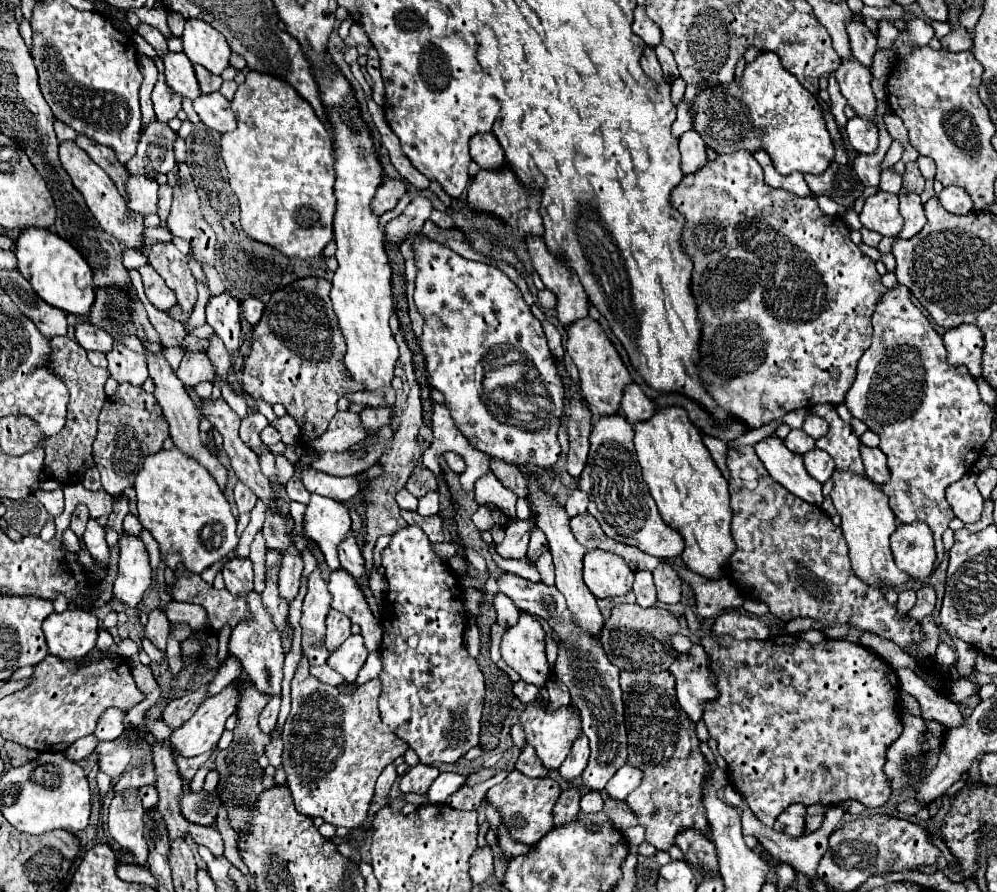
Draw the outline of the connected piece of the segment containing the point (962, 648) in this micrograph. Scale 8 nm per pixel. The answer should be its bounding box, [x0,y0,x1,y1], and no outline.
[950,636,978,678]

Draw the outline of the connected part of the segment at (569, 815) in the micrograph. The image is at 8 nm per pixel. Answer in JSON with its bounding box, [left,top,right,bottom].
[554,788,580,828]

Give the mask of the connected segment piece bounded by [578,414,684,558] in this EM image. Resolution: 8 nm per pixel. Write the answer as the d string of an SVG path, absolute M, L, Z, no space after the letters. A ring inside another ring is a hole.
M620 414L614 418L600 418L590 434L588 462L578 478L578 488L590 496L588 512L598 520L610 538L628 546L636 546L656 558L676 558L682 554L682 536L662 522L656 504L652 502L650 490L642 478L632 436L632 424L626 422L626 418Z

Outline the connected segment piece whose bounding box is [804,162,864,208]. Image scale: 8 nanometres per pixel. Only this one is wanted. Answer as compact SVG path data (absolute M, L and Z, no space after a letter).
M832 162L822 174L818 176L804 176L808 188L814 196L828 196L836 204L842 204L850 208L860 196L862 196L862 182L858 182L858 176L850 166L838 166Z

